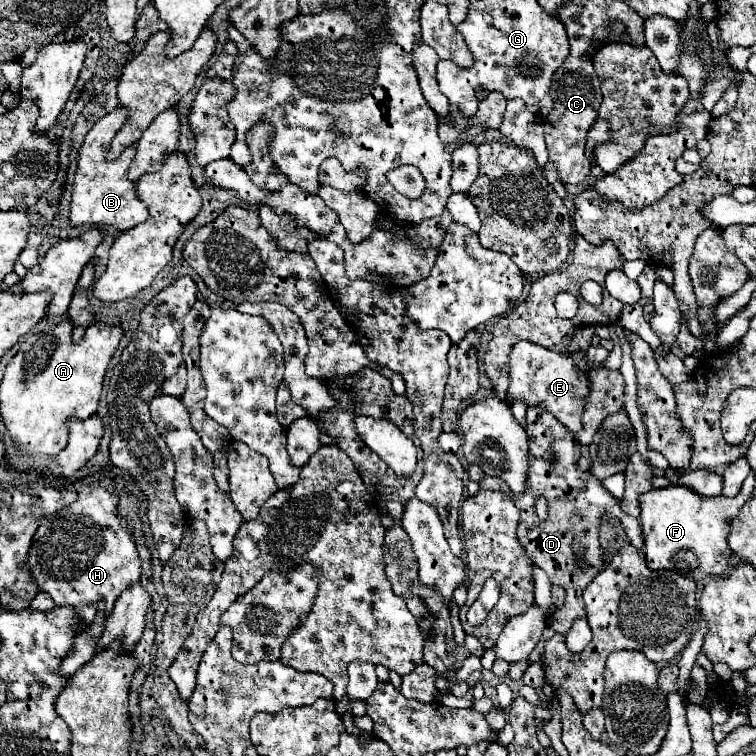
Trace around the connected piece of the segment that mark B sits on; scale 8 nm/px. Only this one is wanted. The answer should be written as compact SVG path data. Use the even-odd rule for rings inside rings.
M119 106L113 112L105 114L85 136L85 142L81 146L81 156L79 156L79 168L75 174L75 190L73 190L73 200L71 200L71 224L73 226L113 226L119 232L131 230L133 226L141 224L147 220L149 212L147 206L137 198L135 182L129 182L127 170L133 162L136 154L136 145L131 145L121 153L121 158L107 160L107 150L111 146L111 140L115 134L121 130L129 116L129 110Z

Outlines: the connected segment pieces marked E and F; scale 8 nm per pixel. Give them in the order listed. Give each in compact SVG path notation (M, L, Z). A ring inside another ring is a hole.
M521 340L511 350L509 378L509 402L523 400L527 406L539 406L547 412L553 412L555 418L573 434L581 430L581 414L589 396L589 372L581 374L571 356Z
M755 472L747 476L741 492L735 498L701 498L685 486L653 488L641 494L641 530L645 540L645 560L651 570L673 570L681 576L703 580L715 574L723 574L729 568L731 550L727 546L729 516L737 516L739 508L751 498L755 488Z

